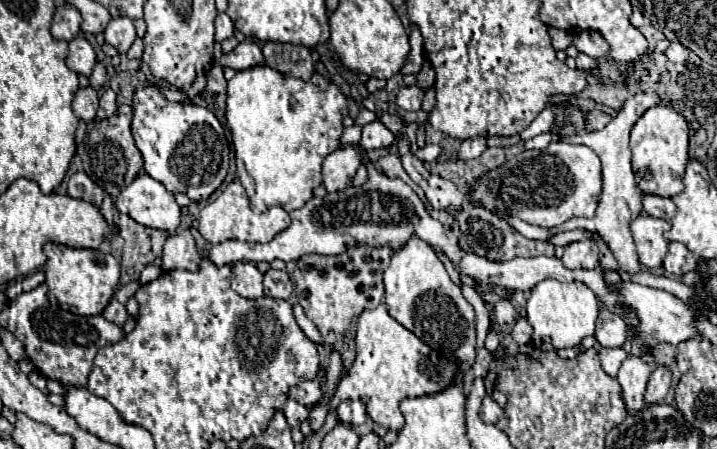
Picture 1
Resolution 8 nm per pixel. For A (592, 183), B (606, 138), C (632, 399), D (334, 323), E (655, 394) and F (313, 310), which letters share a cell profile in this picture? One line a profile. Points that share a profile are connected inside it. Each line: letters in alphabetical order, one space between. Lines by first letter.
A
B
C
D F
E

